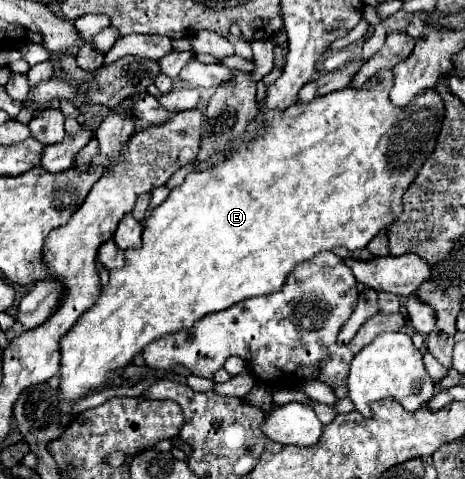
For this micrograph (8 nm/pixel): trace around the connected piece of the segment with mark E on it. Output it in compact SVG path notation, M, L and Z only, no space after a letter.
M380 70L360 90L354 90L348 86L344 90L320 96L308 104L294 104L292 108L284 112L276 112L276 116L272 116L272 124L268 124L268 132L264 132L264 136L256 136L256 144L252 144L252 148L244 148L244 152L236 152L236 156L230 156L230 160L224 160L224 164L216 164L216 168L190 172L180 186L170 190L170 196L150 214L146 228L142 232L142 246L134 250L132 248L126 250L126 266L110 272L110 282L102 288L102 294L96 300L96 304L88 312L84 312L84 316L80 316L80 320L72 326L72 330L60 340L60 372L58 372L60 386L58 390L62 398L74 404L76 400L88 396L90 392L106 388L110 384L110 374L134 362L134 358L140 356L152 340L160 340L180 330L192 330L192 326L204 316L226 310L242 302L244 298L278 292L286 284L286 278L296 264L308 262L316 254L330 252L336 246L344 246L348 250L366 248L366 244L380 230L388 228L388 224L392 224L392 220L400 216L402 194L414 182L424 160L430 156L436 144L436 136L440 132L442 118L444 118L444 104L436 90L430 88L428 92L422 92L420 96L416 96L416 100L412 100L412 104L408 104L408 108L396 108L388 100L388 88L392 88L392 72Z

